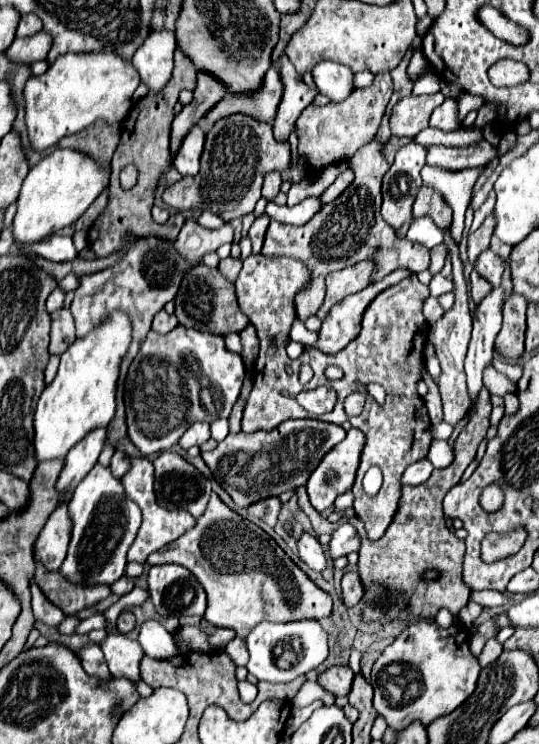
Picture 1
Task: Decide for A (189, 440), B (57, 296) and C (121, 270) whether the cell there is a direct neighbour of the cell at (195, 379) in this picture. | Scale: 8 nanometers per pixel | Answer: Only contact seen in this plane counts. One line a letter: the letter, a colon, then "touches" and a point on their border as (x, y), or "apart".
A: touches (190, 427)
B: apart
C: touches (124, 379)

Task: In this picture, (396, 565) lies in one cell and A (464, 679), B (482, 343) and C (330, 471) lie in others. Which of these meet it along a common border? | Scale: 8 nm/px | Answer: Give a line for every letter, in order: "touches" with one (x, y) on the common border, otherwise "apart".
A: touches (424, 618)
B: touches (478, 393)
C: touches (311, 504)

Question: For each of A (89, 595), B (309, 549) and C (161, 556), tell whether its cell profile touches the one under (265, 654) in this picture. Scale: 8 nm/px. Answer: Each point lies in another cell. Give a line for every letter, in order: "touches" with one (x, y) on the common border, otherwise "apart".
A: apart
B: apart
C: touches (281, 622)

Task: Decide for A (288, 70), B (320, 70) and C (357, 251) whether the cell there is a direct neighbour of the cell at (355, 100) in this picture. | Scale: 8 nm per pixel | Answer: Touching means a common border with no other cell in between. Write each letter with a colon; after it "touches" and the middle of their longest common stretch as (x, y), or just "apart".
A: touches (300, 114)
B: touches (343, 98)
C: touches (359, 148)

